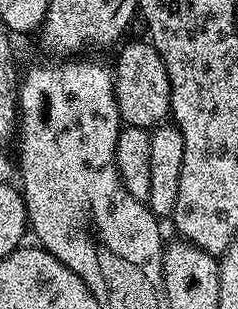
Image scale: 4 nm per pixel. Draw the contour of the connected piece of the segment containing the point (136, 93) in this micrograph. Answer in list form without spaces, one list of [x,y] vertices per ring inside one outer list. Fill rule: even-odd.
[[[149,41],[143,43],[124,42],[119,56],[113,62],[115,96],[119,106],[120,120],[129,127],[154,128],[168,118],[171,109],[171,86],[169,73]]]

